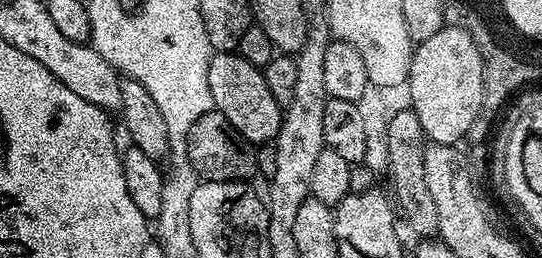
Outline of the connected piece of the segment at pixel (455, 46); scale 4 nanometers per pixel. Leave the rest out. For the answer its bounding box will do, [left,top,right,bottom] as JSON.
[408,25,484,144]

